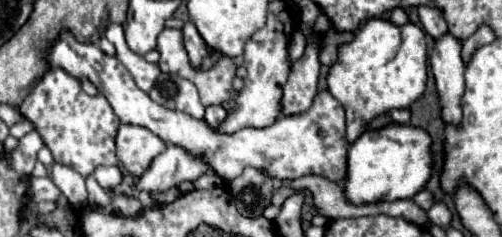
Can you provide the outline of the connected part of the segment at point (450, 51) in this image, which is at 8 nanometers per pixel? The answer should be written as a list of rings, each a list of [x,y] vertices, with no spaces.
[[[451,32],[439,36],[431,50],[429,62],[443,104],[443,120],[457,124],[461,120],[459,100],[465,90],[465,64],[461,58],[461,40],[455,38]]]

